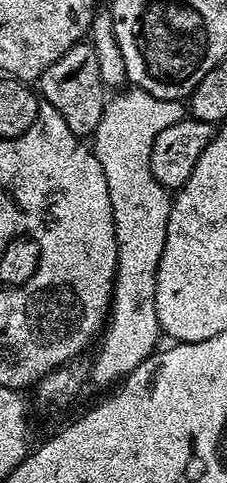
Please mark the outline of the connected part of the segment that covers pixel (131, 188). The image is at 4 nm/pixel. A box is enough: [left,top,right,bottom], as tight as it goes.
[91,87,187,386]

